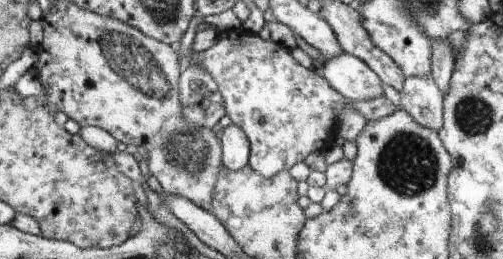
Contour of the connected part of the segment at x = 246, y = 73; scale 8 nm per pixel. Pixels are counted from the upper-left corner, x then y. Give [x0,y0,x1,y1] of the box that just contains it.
[192,30,398,179]

